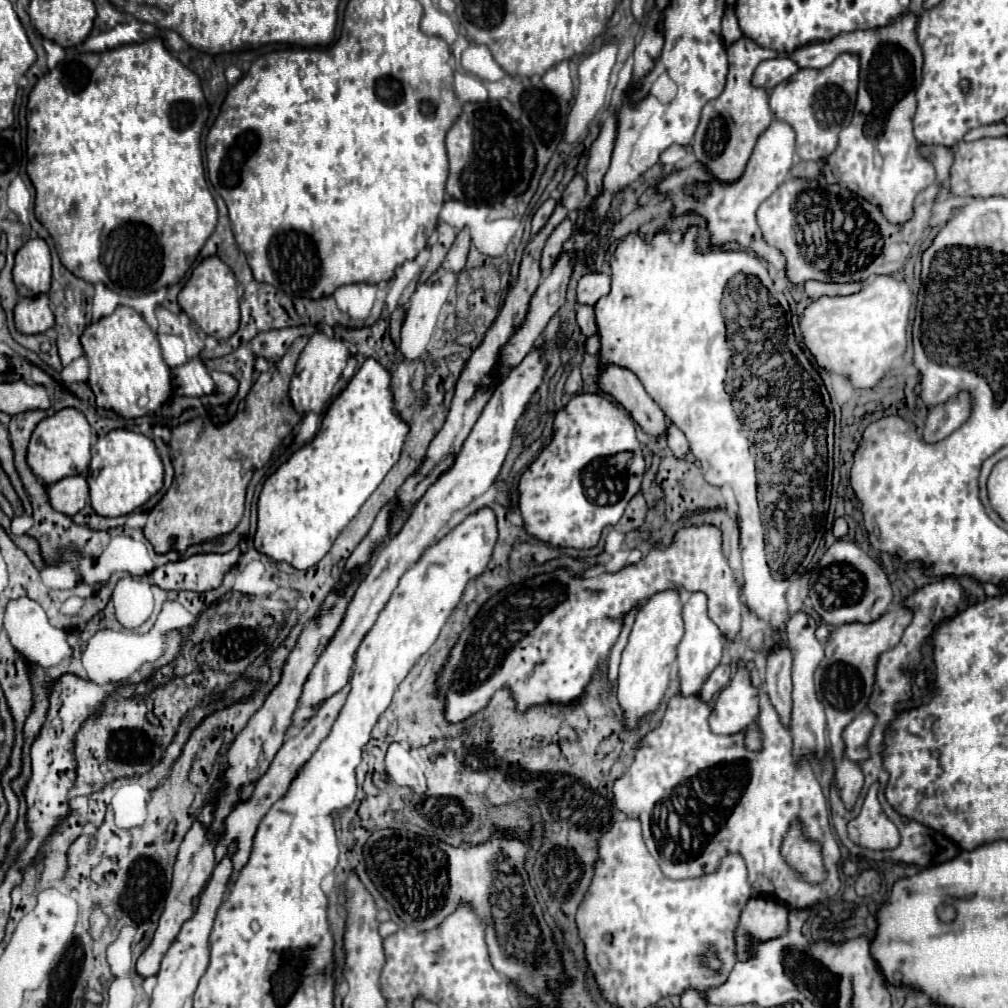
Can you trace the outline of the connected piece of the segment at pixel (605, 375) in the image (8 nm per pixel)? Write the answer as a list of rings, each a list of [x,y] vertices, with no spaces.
[[[607,364],[599,372],[599,390],[603,394],[609,394],[619,402],[631,418],[643,428],[649,436],[661,436],[665,434],[665,414],[661,408],[651,400],[651,396],[645,392],[639,378],[617,364]]]

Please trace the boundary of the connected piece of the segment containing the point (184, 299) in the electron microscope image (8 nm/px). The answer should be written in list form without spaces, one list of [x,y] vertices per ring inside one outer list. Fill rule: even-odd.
[[[217,256],[205,258],[193,270],[191,278],[179,292],[179,306],[205,334],[217,340],[227,340],[239,328],[239,294],[235,274],[221,258]]]

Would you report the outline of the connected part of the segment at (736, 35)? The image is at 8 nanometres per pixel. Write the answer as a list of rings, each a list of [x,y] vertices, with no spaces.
[[[727,8],[723,14],[723,22],[721,22],[721,38],[725,42],[725,46],[729,48],[733,42],[737,42],[743,36],[739,24],[737,24],[737,16],[733,12],[733,8]]]

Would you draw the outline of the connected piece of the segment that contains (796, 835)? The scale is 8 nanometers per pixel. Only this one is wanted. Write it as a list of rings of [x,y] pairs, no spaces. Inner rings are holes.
[[[799,820],[791,822],[783,838],[781,856],[809,884],[821,884],[827,878],[827,870],[823,866],[821,844],[805,834]]]

